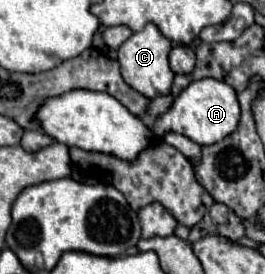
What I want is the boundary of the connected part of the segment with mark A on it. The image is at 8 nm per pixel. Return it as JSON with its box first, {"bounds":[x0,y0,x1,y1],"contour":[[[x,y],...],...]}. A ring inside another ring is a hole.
{"bounds":[152,78,240,146],"contour":[[[202,78],[202,80],[190,82],[174,98],[168,112],[164,112],[162,116],[158,116],[154,120],[152,132],[156,136],[162,136],[164,132],[172,130],[172,132],[188,136],[190,140],[194,140],[200,146],[206,146],[206,144],[220,142],[228,134],[232,134],[238,126],[238,118],[240,118],[240,106],[238,106],[238,98],[236,98],[234,88],[228,86],[226,82],[216,80],[216,78]]]}

